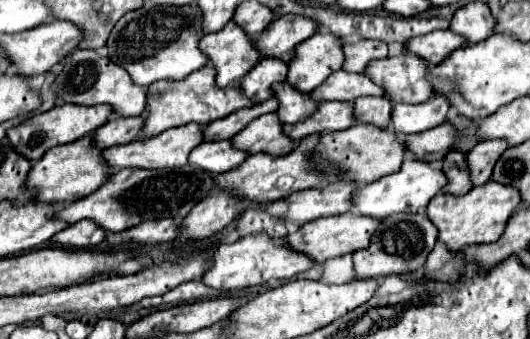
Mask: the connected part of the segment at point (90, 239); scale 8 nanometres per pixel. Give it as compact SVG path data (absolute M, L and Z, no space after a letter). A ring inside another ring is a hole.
M80 220L52 238L66 248L90 248L106 240L106 230L92 220Z

